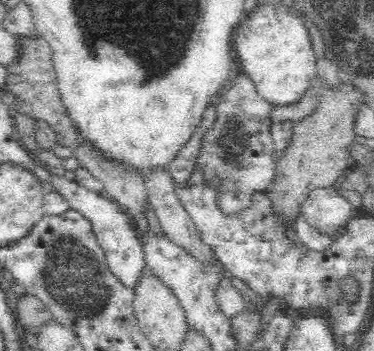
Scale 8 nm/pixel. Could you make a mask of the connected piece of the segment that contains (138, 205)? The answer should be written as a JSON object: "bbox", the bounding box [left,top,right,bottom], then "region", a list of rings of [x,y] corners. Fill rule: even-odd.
{"bbox":[73,143,149,224],"region":[[[84,143],[73,149],[80,167],[87,168],[90,173],[102,180],[107,194],[117,201],[117,207],[121,207],[121,212],[130,217],[132,224],[148,215],[146,208],[149,207],[149,195],[144,181],[133,173],[119,169],[121,165],[111,165],[100,160],[90,148],[84,146]]]}

